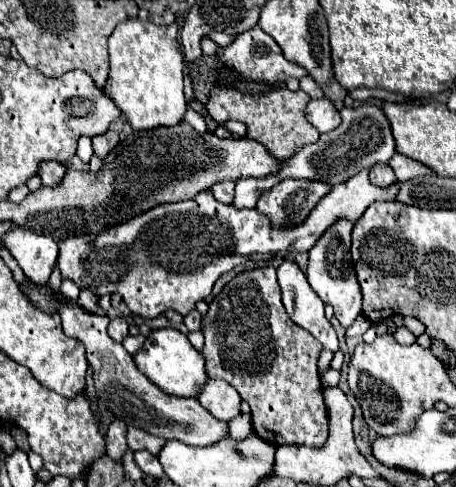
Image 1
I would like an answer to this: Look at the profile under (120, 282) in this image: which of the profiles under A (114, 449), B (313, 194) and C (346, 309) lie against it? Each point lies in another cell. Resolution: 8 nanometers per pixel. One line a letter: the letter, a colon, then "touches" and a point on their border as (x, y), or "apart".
A: apart
B: touches (294, 226)
C: touches (328, 228)

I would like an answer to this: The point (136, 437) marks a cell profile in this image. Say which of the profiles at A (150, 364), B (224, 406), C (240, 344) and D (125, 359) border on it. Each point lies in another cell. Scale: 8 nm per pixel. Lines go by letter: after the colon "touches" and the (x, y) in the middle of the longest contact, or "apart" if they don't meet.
A: apart
B: apart
C: apart
D: touches (148, 431)

